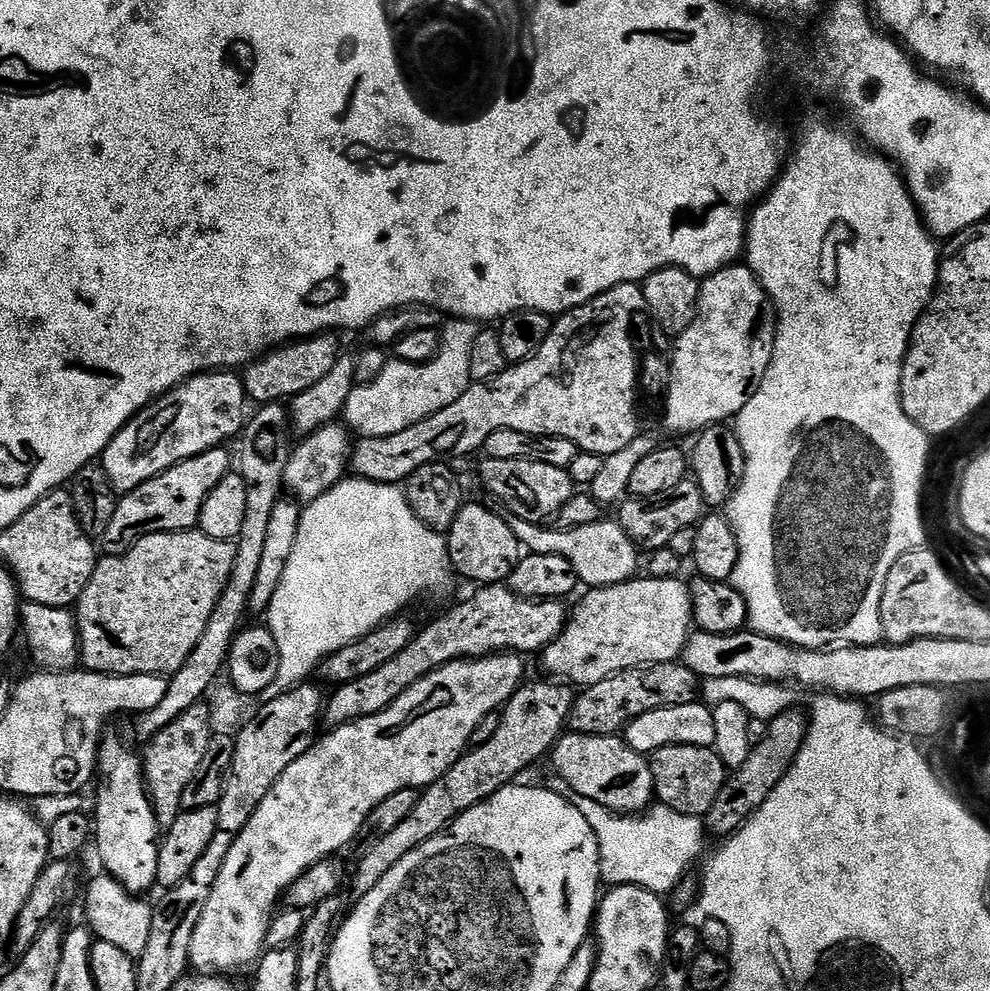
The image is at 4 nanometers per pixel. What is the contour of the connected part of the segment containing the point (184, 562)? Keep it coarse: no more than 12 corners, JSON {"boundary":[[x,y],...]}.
{"boundary":[[142,536],[96,561],[80,658],[171,677],[198,646],[236,545]]}

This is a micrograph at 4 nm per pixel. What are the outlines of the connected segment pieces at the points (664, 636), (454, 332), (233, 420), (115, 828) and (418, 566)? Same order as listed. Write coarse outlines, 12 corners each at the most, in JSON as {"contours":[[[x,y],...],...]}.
{"contours":[[[683,579],[585,591],[542,653],[597,684],[670,664],[694,631]],[[477,321],[441,327],[434,359],[389,359],[342,413],[388,437],[456,402],[472,383]],[[201,372],[157,396],[106,446],[118,494],[227,445],[243,379]],[[100,741],[94,848],[128,892],[157,887],[162,829],[141,757]],[[403,487],[301,511],[266,613],[295,688],[453,575]]]}

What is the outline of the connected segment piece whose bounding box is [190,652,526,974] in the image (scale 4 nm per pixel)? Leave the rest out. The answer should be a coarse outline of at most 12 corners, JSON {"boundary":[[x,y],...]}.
{"boundary":[[450,662],[325,731],[232,841],[191,967],[265,951],[275,904],[423,790],[525,683]]}

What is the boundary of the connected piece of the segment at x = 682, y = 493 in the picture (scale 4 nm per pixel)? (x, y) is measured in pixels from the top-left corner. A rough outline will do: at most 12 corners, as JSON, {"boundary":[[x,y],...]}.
{"boundary":[[692,478],[629,495],[618,522],[637,549],[668,547],[706,512]]}

